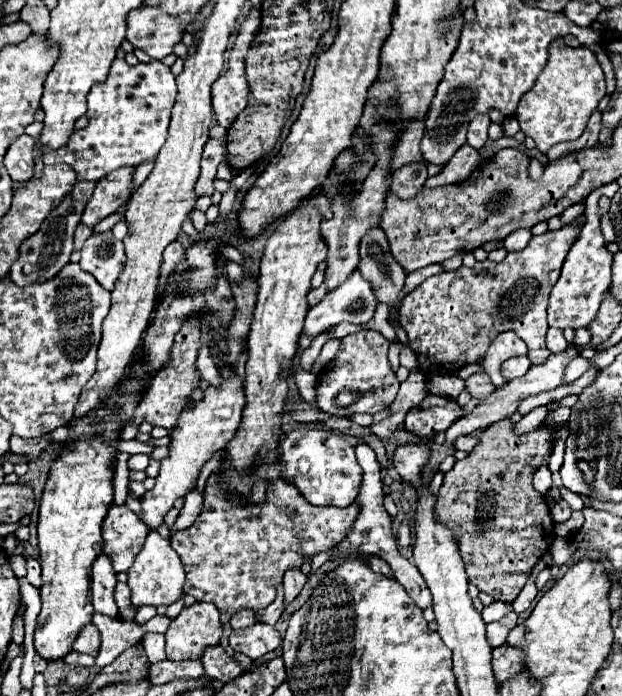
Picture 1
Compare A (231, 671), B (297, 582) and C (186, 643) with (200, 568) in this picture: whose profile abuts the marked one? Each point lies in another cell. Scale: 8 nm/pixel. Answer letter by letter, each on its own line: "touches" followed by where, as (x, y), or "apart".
A: apart
B: touches (286, 569)
C: touches (211, 603)

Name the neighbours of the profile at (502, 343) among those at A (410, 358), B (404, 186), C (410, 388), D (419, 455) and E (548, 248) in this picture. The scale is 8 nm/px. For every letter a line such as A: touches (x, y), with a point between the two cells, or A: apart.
A: apart
B: apart
C: apart
D: apart
E: touches (503, 332)

